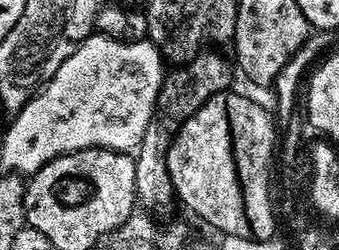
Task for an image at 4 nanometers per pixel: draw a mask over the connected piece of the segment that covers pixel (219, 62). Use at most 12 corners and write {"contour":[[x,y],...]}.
{"contour":[[202,51],[165,76],[135,150],[141,210],[164,219],[178,198],[176,133],[232,73]]}

